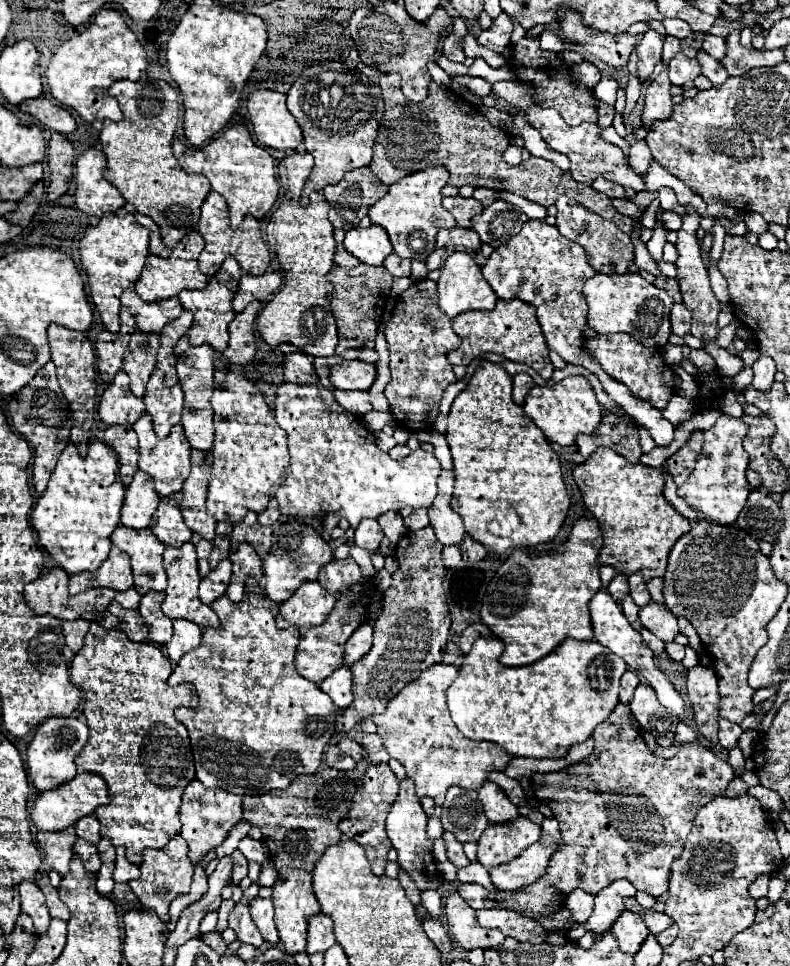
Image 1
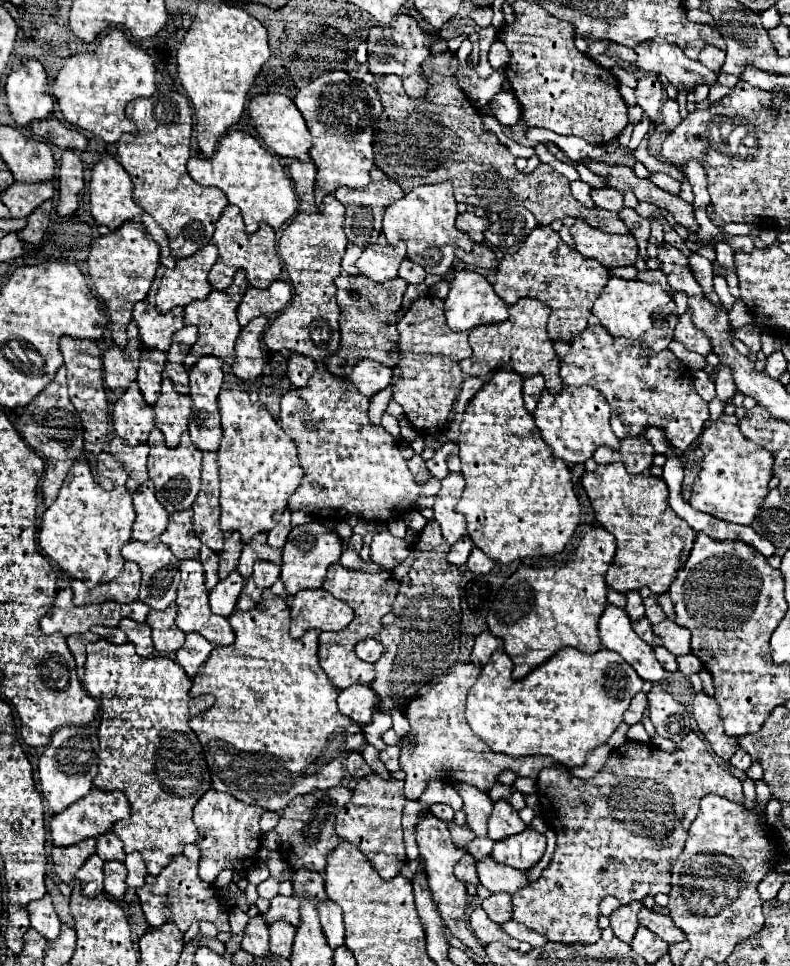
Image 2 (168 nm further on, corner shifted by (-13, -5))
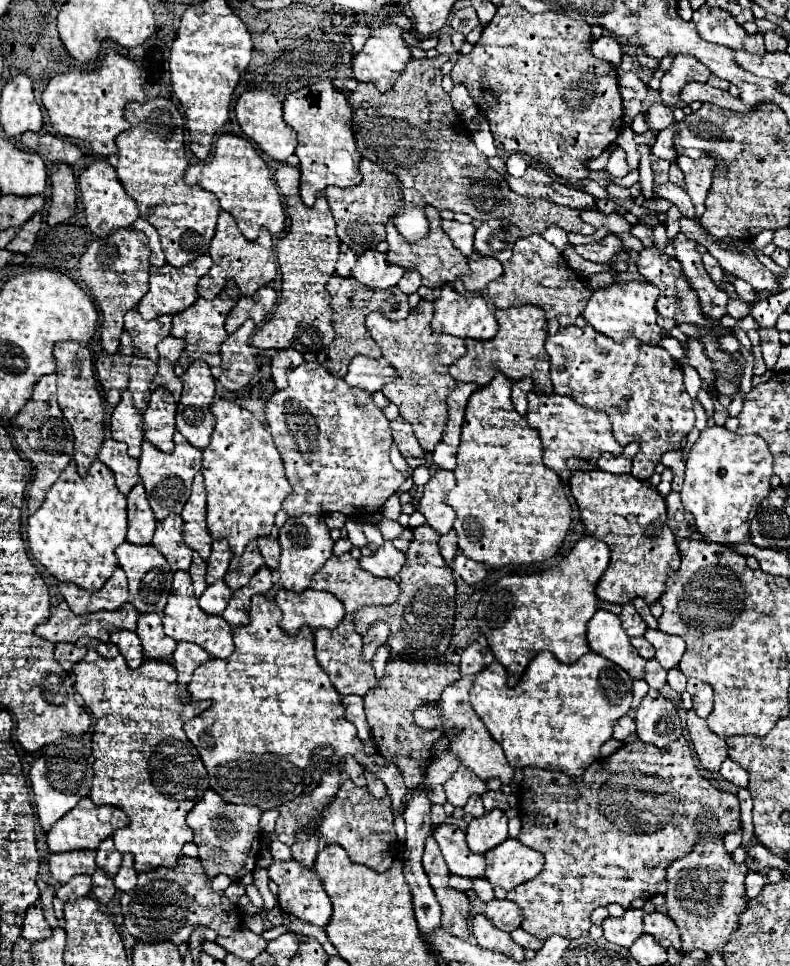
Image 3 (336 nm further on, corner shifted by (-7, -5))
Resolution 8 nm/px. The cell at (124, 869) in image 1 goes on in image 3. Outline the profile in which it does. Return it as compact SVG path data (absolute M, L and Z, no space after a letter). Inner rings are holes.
M124 855L124 857L122 857L122 867L120 867L120 871L114 875L114 885L116 885L116 889L120 889L120 891L134 889L136 877L138 877L138 873L134 871L134 857L132 857L132 855Z

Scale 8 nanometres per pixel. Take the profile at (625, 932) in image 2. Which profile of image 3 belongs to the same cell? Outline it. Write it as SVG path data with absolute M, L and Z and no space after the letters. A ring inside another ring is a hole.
M628 909L624 917L606 917L602 923L604 937L620 947L630 947L642 935L642 909Z

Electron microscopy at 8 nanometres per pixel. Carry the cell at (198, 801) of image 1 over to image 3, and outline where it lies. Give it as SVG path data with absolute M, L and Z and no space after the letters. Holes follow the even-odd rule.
M208 789L204 797L194 805L194 809L186 815L186 821L194 831L194 843L200 849L198 859L208 879L214 879L216 875L224 873L232 881L240 881L246 873L254 871L260 843L262 843L260 815L262 815L260 809L252 809L248 805L226 803L212 789Z

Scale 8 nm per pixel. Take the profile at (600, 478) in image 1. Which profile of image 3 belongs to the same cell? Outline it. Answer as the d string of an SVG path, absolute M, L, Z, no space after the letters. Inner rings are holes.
M602 469L574 473L570 479L570 491L576 497L582 521L584 521L586 529L590 531L590 535L602 539L610 547L610 553L612 553L610 565L596 585L598 599L624 605L624 603L632 601L634 597L642 597L648 605L656 603L658 597L662 597L662 593L666 589L668 575L680 567L678 543L676 543L672 529L666 523L664 497L656 489L652 489L646 481L640 481L640 479L636 481L636 477L630 473L612 475L612 473L602 471Z

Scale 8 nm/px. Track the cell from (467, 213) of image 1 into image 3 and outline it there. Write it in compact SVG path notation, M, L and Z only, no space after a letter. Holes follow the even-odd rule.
M444 221L442 229L448 233L452 243L462 251L462 255L470 257L474 251L474 225L472 223L458 223L458 221Z

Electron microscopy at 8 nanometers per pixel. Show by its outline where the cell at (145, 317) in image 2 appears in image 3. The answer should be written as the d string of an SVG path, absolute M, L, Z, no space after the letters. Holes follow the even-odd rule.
M132 309L124 315L124 329L132 337L134 355L142 355L152 361L158 361L156 343L170 335L172 315L160 315L152 321L146 321L136 309Z

